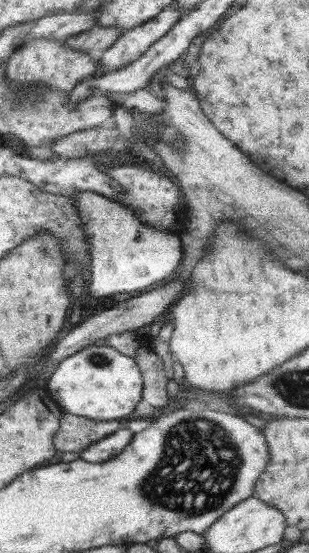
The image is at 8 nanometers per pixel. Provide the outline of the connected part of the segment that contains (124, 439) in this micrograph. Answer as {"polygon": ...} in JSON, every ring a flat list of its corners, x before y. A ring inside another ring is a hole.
{"polygon":[[123,426,117,429,117,432,105,436,105,439,89,445,85,451,79,453,81,456,79,459,91,463,107,461,121,453,123,448,131,442,131,437,133,437,133,433]]}

